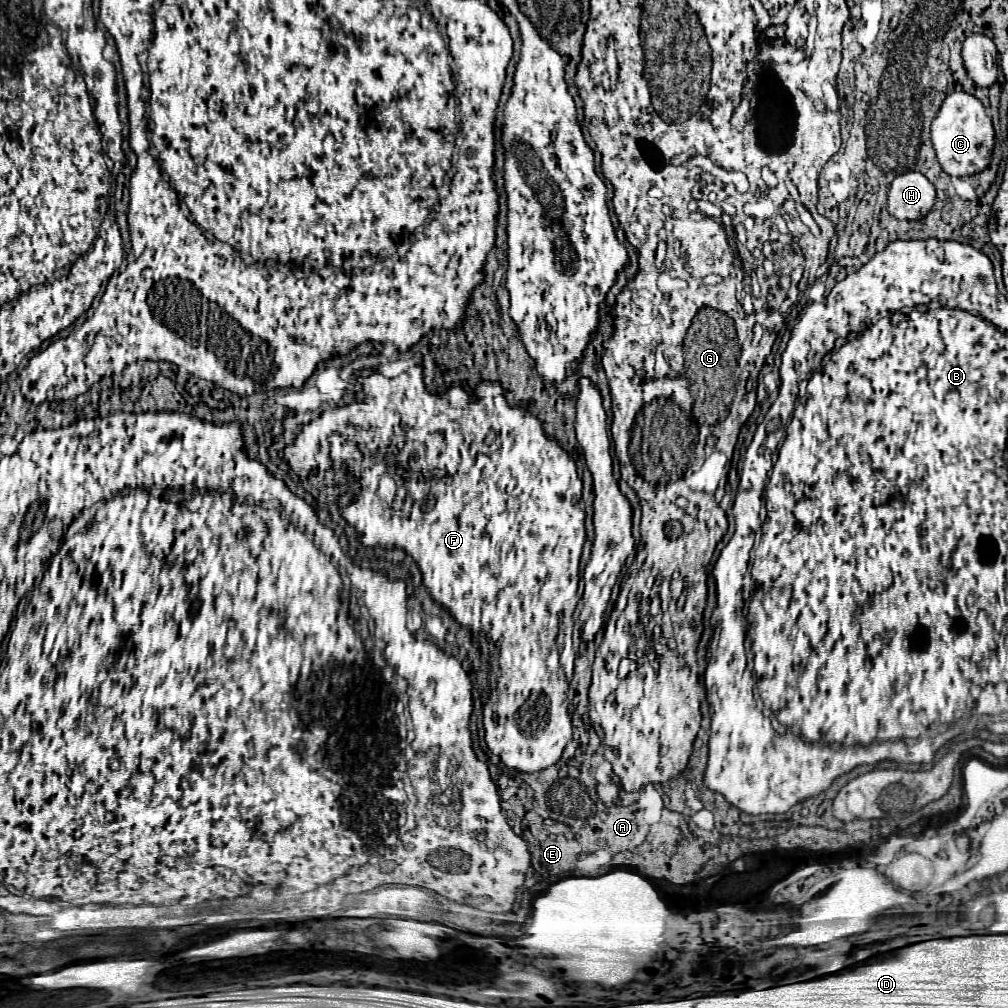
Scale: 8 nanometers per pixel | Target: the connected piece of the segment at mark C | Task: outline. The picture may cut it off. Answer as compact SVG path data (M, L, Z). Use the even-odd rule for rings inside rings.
M950 93L934 123L932 123L932 143L936 149L936 159L942 169L952 177L976 175L990 165L994 151L994 127L992 119L986 115L984 105L970 93Z

